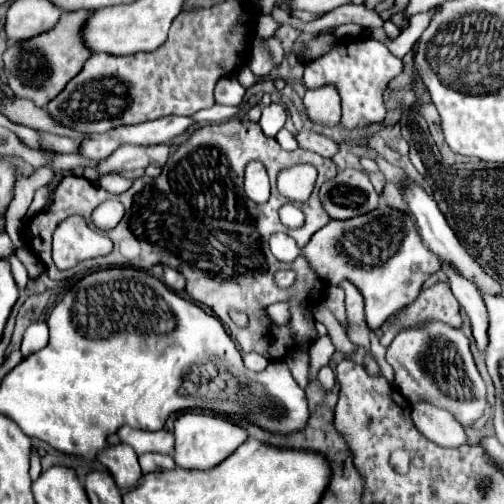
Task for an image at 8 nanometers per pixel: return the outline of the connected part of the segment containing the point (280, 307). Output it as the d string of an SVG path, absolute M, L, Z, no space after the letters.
M288 300L276 302L266 308L266 314L272 318L272 322L276 322L278 326L284 326L290 322L290 302Z

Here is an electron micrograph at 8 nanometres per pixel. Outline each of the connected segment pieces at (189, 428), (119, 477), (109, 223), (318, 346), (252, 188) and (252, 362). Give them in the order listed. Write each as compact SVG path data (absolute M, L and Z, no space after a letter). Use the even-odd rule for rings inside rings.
M198 412L180 414L174 422L174 452L172 458L178 468L184 470L208 470L220 464L226 456L230 456L244 440L246 432L222 416L208 416Z
M126 444L106 446L104 450L100 450L96 454L96 460L102 466L108 468L108 472L114 476L114 482L122 490L132 488L142 478L142 470L140 470L140 464L138 464L138 456Z
M106 200L92 212L92 222L100 230L110 230L110 228L114 228L120 222L122 216L124 216L122 202Z
M318 336L312 346L310 346L310 370L308 370L308 380L316 380L316 374L322 366L326 366L330 362L334 354L334 346L330 336Z
M250 162L246 166L246 172L244 172L244 190L246 190L246 194L254 202L269 199L271 193L270 181L268 181L266 168L260 162Z
M248 352L248 354L244 354L244 364L246 364L246 368L250 368L254 372L260 372L268 366L268 358L258 354L258 352Z

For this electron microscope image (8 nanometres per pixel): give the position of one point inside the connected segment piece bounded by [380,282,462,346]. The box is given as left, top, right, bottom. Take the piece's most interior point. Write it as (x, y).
(436, 302)

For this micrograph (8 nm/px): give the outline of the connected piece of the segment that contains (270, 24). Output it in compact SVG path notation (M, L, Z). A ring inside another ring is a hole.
M264 14L256 16L256 20L254 20L254 32L256 32L256 36L274 36L278 26L280 26L278 22L274 22L270 16L264 16Z

